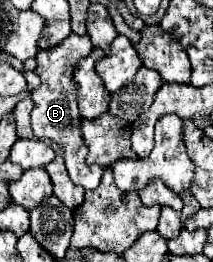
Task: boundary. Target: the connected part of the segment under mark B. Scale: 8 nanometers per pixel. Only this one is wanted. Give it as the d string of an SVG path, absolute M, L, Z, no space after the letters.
M70 33L66 37L66 41L62 41L62 45L56 45L54 49L38 51L38 57L36 57L38 65L36 65L34 71L40 75L42 85L40 85L40 89L30 93L30 97L34 101L34 109L32 109L32 131L34 131L34 135L42 135L40 139L50 139L64 149L66 169L68 169L70 179L76 185L84 187L86 191L96 189L98 183L100 183L100 177L106 171L100 165L86 165L86 143L82 141L82 131L78 129L78 125L82 123L82 117L80 117L78 99L76 99L74 69L76 69L76 65L82 57L90 55L92 49L94 47L90 45L88 35Z

